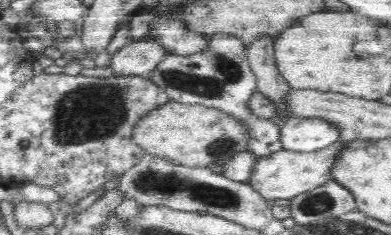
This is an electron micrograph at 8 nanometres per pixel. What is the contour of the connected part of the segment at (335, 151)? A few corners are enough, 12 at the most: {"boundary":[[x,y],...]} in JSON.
{"boundary":[[351,144],[260,157],[248,182],[270,202],[335,181]]}

